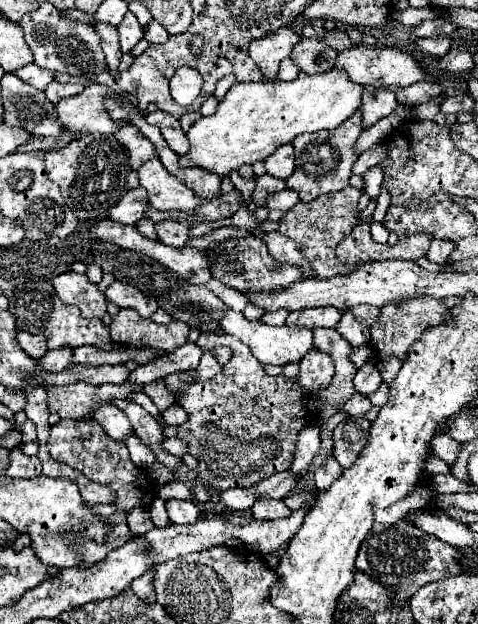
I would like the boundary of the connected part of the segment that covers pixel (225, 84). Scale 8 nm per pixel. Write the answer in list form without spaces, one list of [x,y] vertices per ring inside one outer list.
[[[226,76],[226,78],[222,78],[222,80],[218,82],[218,86],[216,86],[216,90],[214,90],[214,94],[212,94],[212,96],[220,102],[220,98],[222,98],[230,88],[232,88],[232,84],[234,84],[234,82],[236,82],[236,78],[234,78],[234,76]]]

